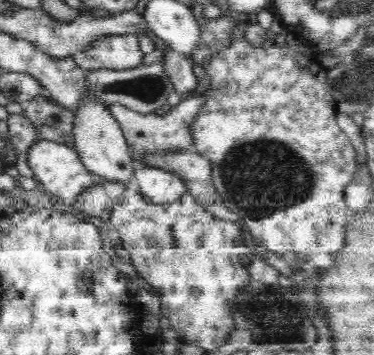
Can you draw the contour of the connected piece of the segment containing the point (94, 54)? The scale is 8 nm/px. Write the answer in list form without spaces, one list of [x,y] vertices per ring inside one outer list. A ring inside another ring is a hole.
[[[134,34],[106,36],[89,48],[73,53],[74,60],[85,72],[97,69],[132,69],[144,64],[143,53]]]

